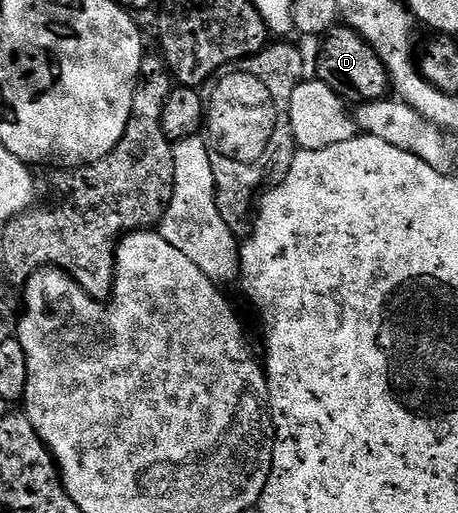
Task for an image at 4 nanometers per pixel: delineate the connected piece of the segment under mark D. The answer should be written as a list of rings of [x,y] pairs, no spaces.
[[[339,24],[320,38],[320,56],[316,60],[317,81],[328,84],[344,100],[358,98],[359,103],[379,102],[391,93],[392,83],[382,65],[374,55],[374,49],[352,29]]]

